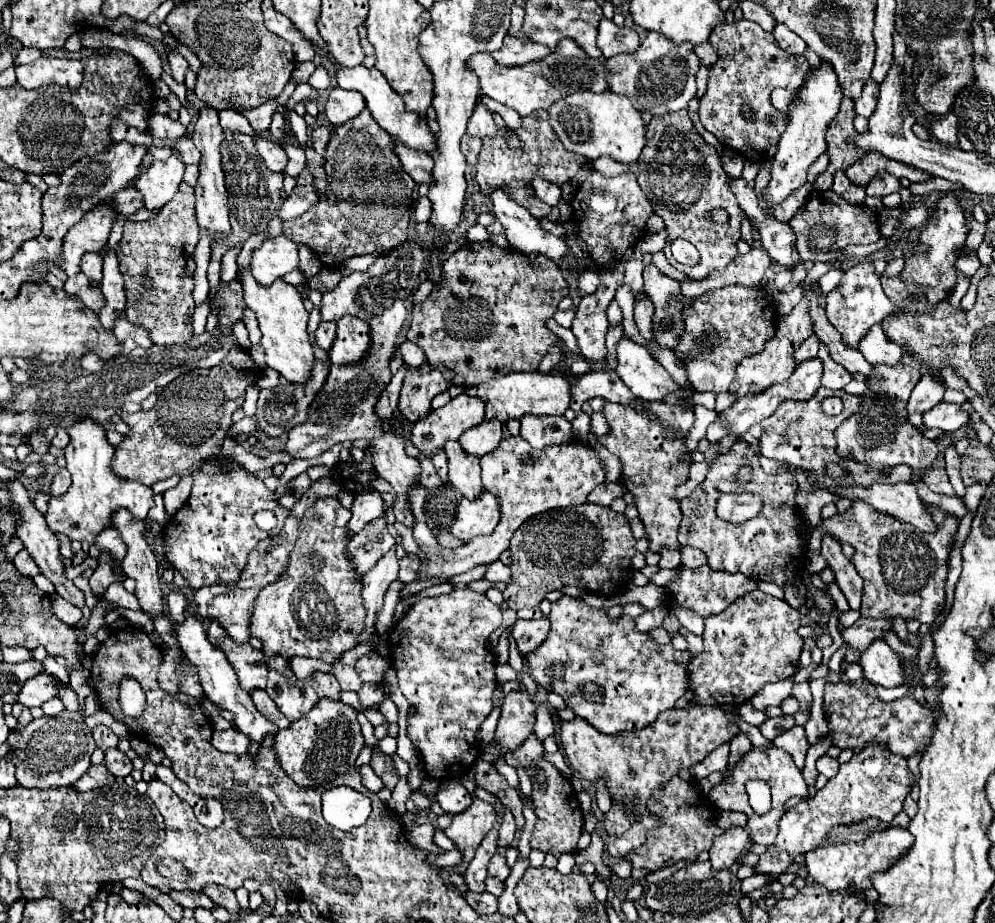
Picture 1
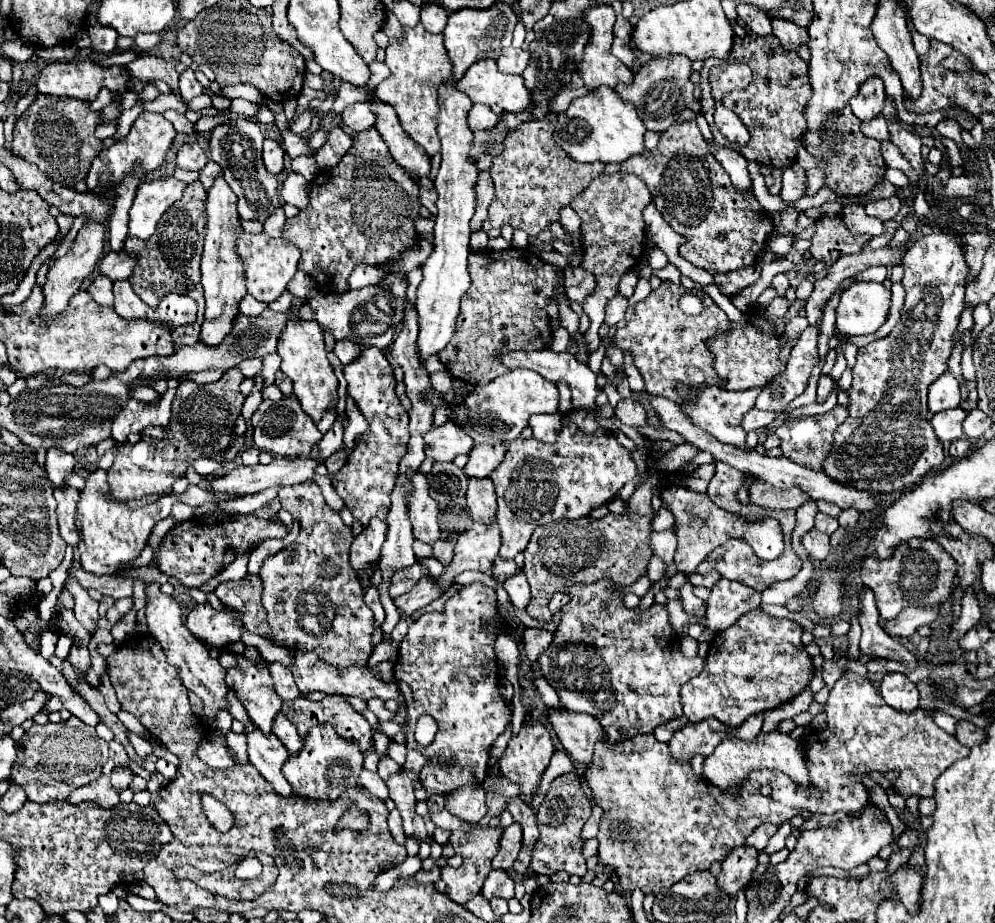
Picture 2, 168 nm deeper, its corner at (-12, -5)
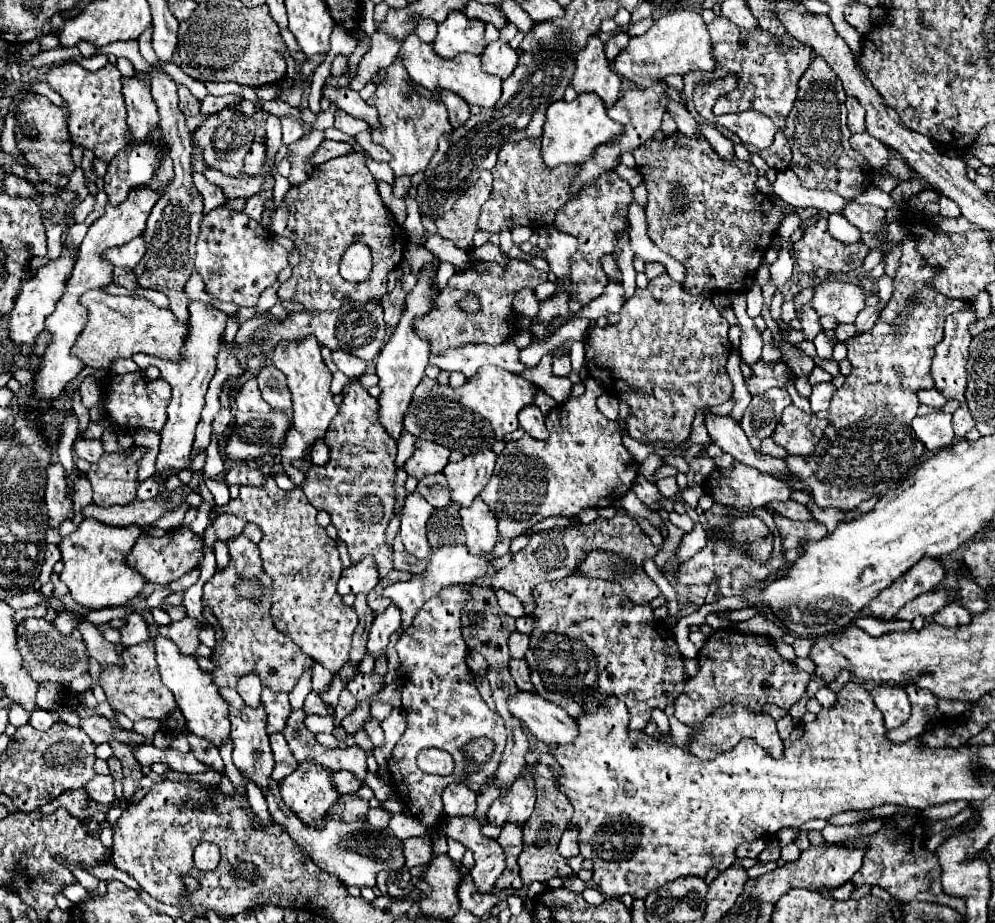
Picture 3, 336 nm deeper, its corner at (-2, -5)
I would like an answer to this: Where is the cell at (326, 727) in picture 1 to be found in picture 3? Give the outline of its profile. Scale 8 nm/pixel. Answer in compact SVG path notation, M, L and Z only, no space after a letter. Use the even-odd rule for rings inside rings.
M301 763L295 773L283 779L281 795L285 805L307 825L323 829L325 819L339 793L331 785L331 773L315 763Z

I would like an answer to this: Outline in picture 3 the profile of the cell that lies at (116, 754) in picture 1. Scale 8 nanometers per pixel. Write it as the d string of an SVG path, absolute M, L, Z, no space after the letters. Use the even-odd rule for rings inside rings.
M97 775L83 787L87 791L87 797L97 801L97 803L113 803L115 793L113 793L113 777L111 775Z

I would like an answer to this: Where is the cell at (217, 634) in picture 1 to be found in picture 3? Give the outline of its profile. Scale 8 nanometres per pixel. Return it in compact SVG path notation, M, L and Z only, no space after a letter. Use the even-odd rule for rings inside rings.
M263 705L257 709L253 707L243 707L241 711L229 709L229 719L231 719L231 741L233 741L233 763L241 771L241 775L247 781L253 781L263 793L269 789L269 777L273 771L273 755L269 747L269 737L265 731L265 721L263 721Z

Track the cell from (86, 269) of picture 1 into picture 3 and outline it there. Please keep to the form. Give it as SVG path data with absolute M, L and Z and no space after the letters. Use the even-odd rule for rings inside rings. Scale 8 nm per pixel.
M143 235L131 239L129 243L121 245L121 247L113 247L111 251L107 251L107 259L117 265L117 267L135 267L141 257L145 255L145 241L143 241Z

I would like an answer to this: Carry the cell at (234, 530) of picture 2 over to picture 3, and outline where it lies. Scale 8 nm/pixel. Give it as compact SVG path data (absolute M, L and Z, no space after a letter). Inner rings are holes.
M187 527L167 531L159 539L141 535L135 541L135 547L127 553L127 565L131 569L135 569L139 575L143 575L149 583L155 583L155 585L169 585L171 581L175 581L181 575L195 569L199 565L199 561L201 561L201 539L197 535L193 535Z

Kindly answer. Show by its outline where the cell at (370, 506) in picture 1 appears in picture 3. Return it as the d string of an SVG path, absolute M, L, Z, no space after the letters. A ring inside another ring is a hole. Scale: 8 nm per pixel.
M363 559L363 563L351 565L349 569L343 569L343 575L339 579L337 585L337 593L339 595L357 595L357 593L369 593L371 589L375 589L379 583L379 573L375 567L375 561L371 559Z

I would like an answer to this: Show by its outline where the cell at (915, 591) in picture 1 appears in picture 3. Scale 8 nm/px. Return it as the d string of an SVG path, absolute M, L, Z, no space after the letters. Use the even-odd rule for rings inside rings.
M925 559L923 563L917 563L911 571L907 571L907 575L897 579L887 591L883 591L883 595L879 595L875 603L871 603L869 611L873 613L873 617L889 621L907 601L935 589L943 577L945 571L939 559Z

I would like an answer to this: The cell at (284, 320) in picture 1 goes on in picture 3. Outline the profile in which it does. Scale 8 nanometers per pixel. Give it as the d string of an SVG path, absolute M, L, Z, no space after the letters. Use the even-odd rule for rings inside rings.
M307 337L303 341L287 341L283 347L275 347L273 351L273 365L285 373L287 385L293 393L293 419L291 419L291 429L285 435L283 447L281 447L281 465L289 479L295 483L295 487L301 487L305 481L305 473L293 471L293 461L295 459L305 459L305 453L309 447L315 445L315 441L325 439L325 433L337 415L339 407L333 403L333 393L329 389L331 385L331 371L323 363L321 357L321 347L313 337Z

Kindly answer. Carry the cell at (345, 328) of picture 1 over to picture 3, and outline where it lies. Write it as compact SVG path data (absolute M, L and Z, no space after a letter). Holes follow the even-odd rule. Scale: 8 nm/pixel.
M351 379L349 385L343 391L345 399L339 407L337 417L333 419L325 443L329 447L329 461L325 465L313 465L307 471L307 479L303 483L303 491L311 505L317 511L327 511L333 519L335 529L339 531L339 539L347 545L347 551L351 555L351 563L359 563L363 557L371 555L377 563L379 577L385 579L387 573L393 569L393 551L385 543L385 529L391 521L393 507L395 507L395 455L397 455L397 443L383 431L383 425L379 423L379 405L377 399L373 399L367 389L359 385L357 379Z

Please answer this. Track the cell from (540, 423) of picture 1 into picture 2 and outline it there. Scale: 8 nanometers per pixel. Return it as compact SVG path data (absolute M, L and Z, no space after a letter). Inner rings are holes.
M557 413L557 415L533 415L529 419L529 427L533 429L533 437L551 445L555 443L559 431L561 431L561 419L563 415Z

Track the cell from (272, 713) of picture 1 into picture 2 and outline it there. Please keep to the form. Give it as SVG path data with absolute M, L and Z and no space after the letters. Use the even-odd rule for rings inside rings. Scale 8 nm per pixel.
M279 713L275 717L275 721L273 721L273 733L281 739L281 743L289 749L291 755L295 755L301 749L301 745L303 745L303 739L299 737L297 729L293 727L293 723L289 723L289 719L283 713Z

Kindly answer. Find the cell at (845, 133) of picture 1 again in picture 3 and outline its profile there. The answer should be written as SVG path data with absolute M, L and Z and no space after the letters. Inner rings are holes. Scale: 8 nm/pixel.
M813 57L807 71L799 79L799 93L787 115L783 133L793 149L791 171L799 177L801 185L807 189L835 191L843 199L851 201L871 185L873 171L849 145L851 131L847 131L845 101L847 97L837 73L825 63L823 57Z

